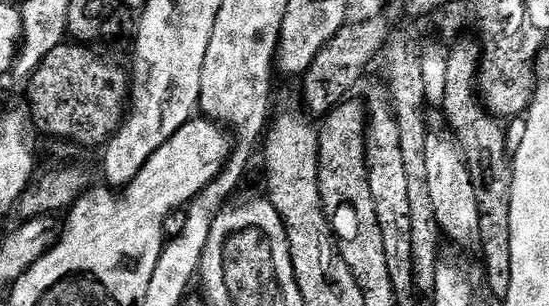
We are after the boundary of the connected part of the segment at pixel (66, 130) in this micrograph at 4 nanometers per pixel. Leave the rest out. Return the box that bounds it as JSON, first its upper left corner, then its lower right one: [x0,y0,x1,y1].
[26,42,133,149]

